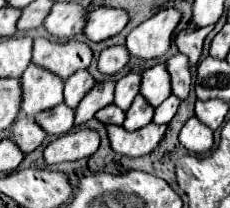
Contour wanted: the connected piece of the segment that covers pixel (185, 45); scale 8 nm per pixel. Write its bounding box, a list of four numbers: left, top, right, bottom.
[175,25,211,65]

